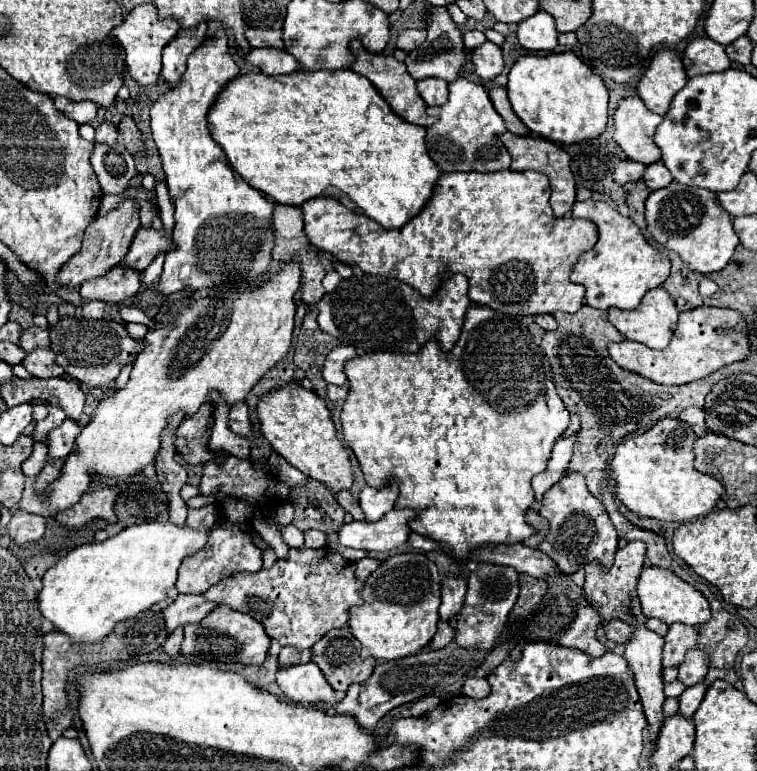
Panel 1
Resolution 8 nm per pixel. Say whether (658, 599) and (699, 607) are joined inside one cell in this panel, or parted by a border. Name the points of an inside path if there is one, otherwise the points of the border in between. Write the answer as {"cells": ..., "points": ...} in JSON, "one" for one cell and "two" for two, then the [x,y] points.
{"cells":"one","points":[[672,598]]}

